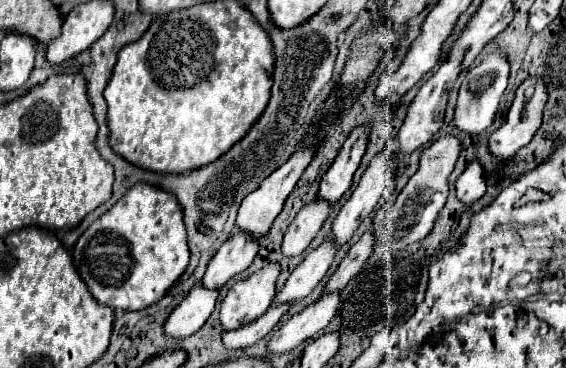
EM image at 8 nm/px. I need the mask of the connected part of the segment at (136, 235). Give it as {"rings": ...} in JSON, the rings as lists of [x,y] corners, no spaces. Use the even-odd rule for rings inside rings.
{"rings":[[[145,182],[135,184],[125,196],[121,196],[121,200],[115,202],[111,210],[107,210],[83,232],[73,248],[73,264],[77,268],[77,274],[89,288],[91,296],[99,304],[111,306],[113,310],[143,310],[159,302],[189,264],[183,210],[177,198],[157,186],[149,186]]]}

